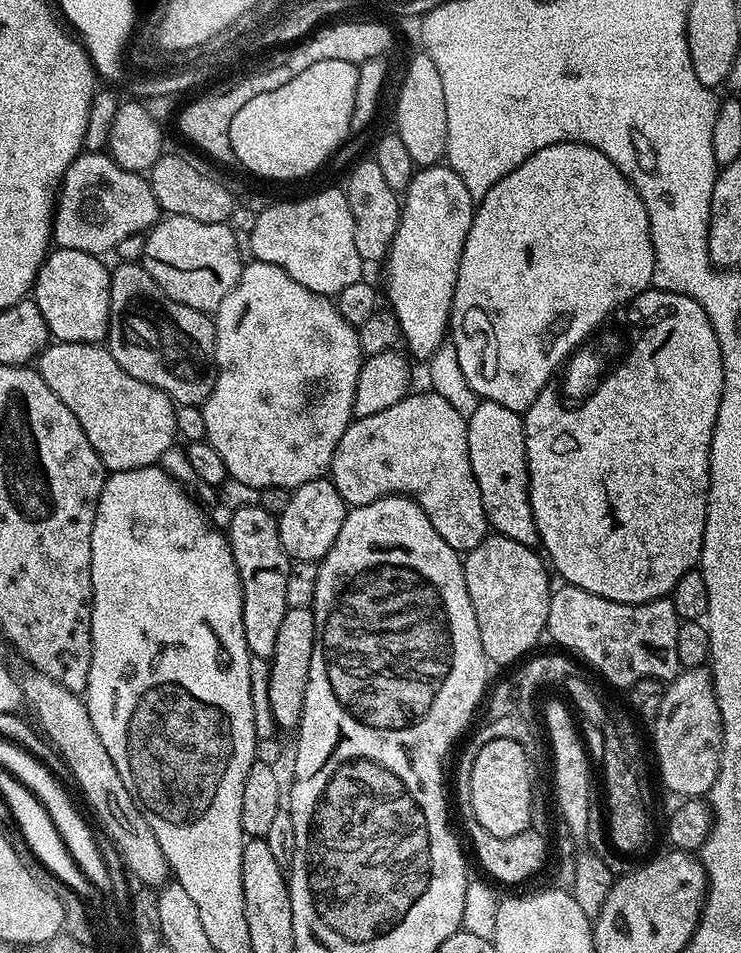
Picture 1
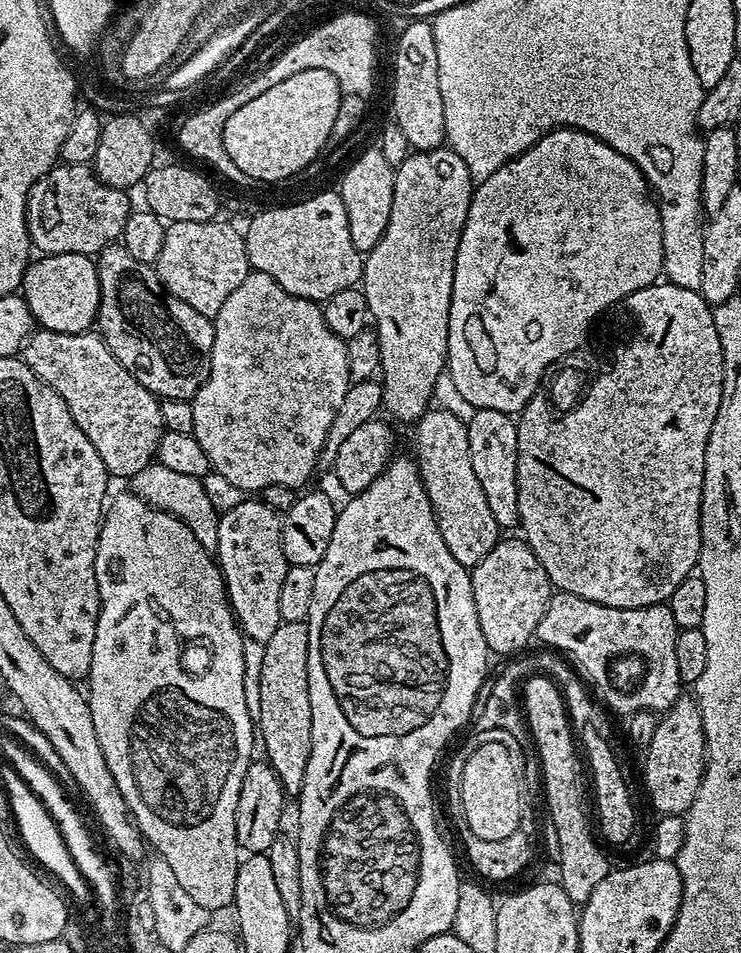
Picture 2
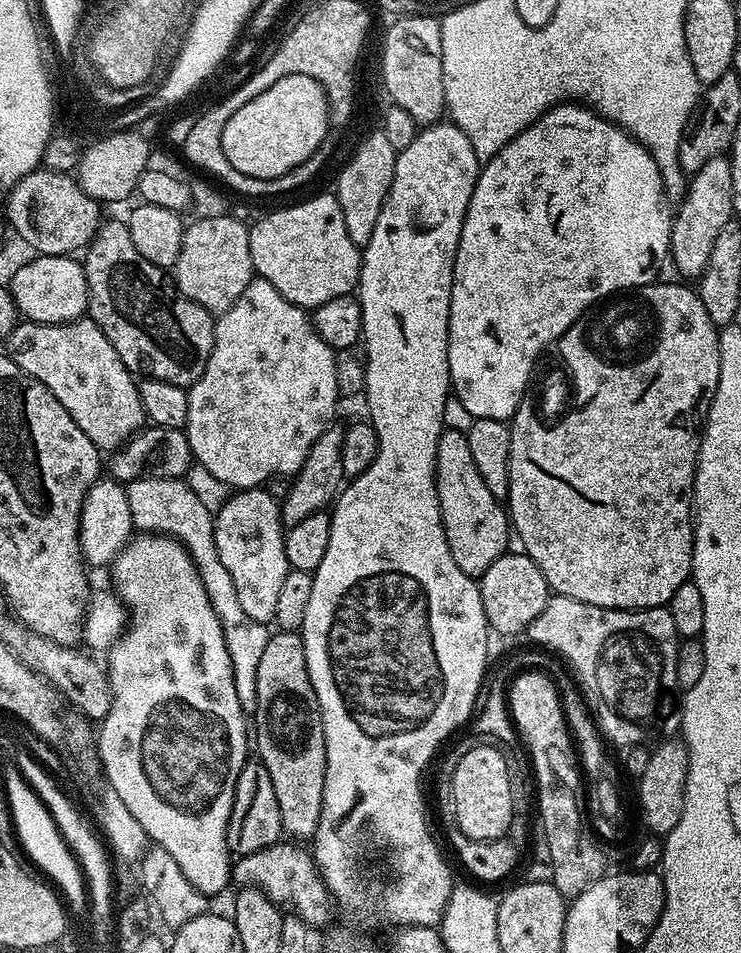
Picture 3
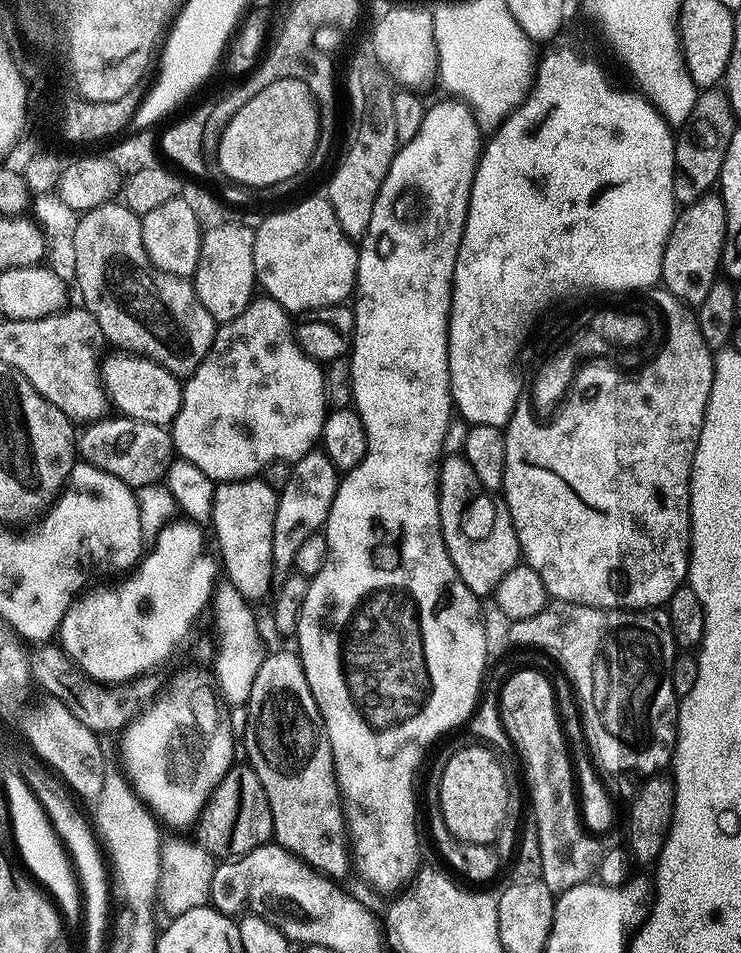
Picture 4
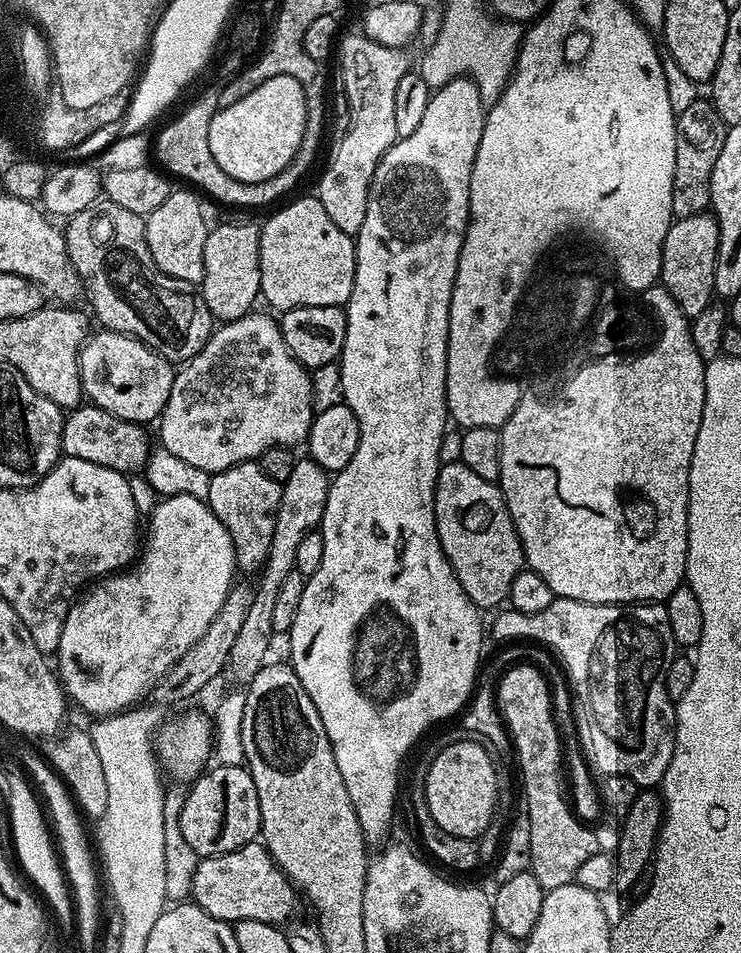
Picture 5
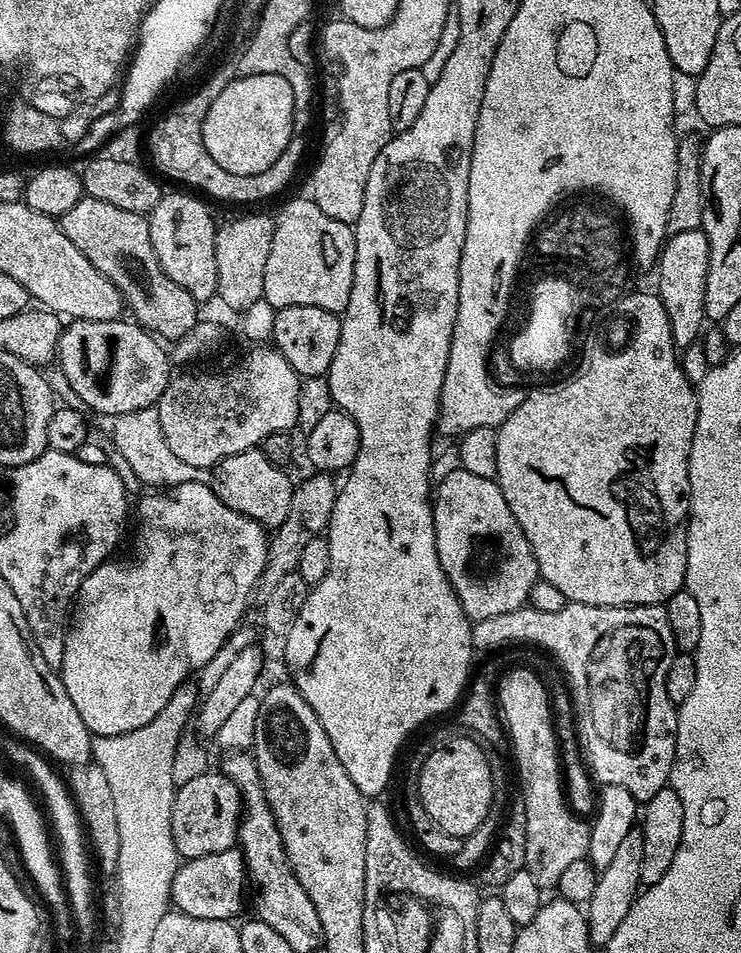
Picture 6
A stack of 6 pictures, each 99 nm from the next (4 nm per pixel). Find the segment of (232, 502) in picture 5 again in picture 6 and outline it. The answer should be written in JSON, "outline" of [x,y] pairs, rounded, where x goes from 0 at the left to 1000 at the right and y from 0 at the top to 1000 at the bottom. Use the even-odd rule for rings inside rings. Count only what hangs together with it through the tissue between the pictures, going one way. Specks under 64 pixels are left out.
{"outline":[[[344,469],[327,476],[310,476],[310,481],[294,484],[285,510],[310,535],[347,546],[358,556],[371,556],[381,552],[381,548],[386,548],[386,539],[391,539],[397,504],[386,496],[382,490],[371,488],[350,469]]]}

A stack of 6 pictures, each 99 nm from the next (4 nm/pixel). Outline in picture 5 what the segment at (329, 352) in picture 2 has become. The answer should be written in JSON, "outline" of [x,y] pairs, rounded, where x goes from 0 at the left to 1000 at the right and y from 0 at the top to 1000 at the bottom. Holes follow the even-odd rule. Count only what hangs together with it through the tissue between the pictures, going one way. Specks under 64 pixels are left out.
{"outline":[[[341,325],[327,334],[298,339],[269,371],[236,387],[229,418],[213,442],[215,465],[229,472],[235,481],[246,481],[246,485],[256,485],[256,489],[267,489],[267,493],[290,497],[316,487],[344,484],[366,469],[398,468],[404,462],[405,465],[414,463],[424,435],[421,396],[417,387],[391,371],[374,333],[356,327]]]}

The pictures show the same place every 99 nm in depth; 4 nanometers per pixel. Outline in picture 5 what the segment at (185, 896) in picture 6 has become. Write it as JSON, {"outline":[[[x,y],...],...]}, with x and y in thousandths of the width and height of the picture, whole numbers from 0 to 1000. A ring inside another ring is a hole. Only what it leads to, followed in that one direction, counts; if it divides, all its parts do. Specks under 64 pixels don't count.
{"outline":[[[341,884],[298,898],[274,899],[262,913],[256,940],[269,953],[278,955],[278,959],[296,965],[347,965],[378,972],[395,964],[398,939],[394,924],[362,891],[355,885]]]}

